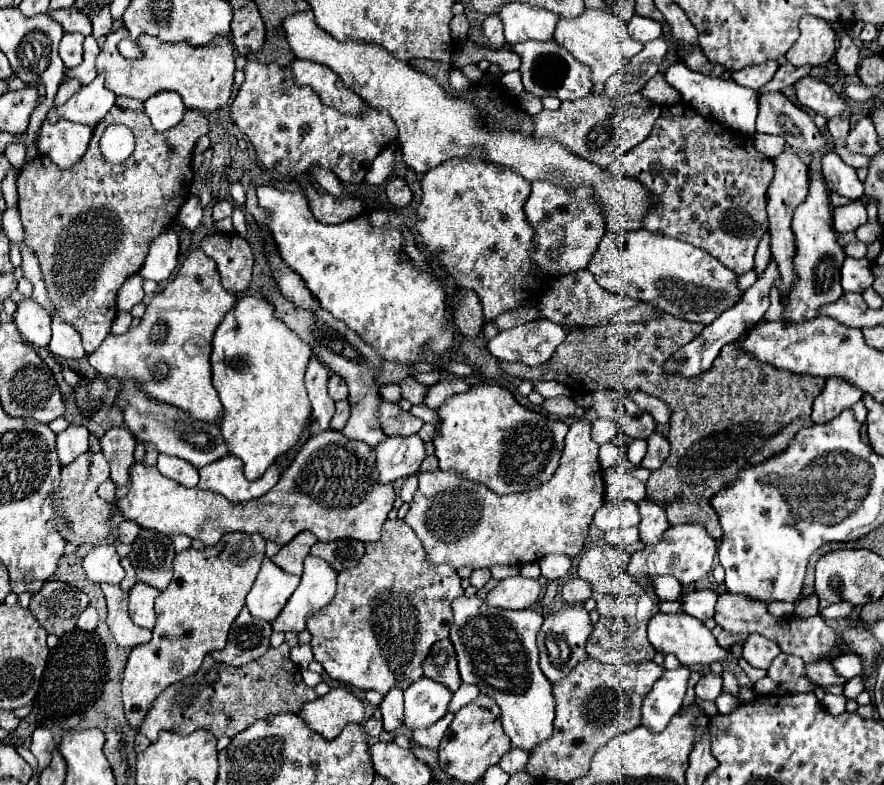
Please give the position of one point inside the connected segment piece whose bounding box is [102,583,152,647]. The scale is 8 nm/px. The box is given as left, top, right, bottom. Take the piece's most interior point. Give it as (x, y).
(127, 634)

